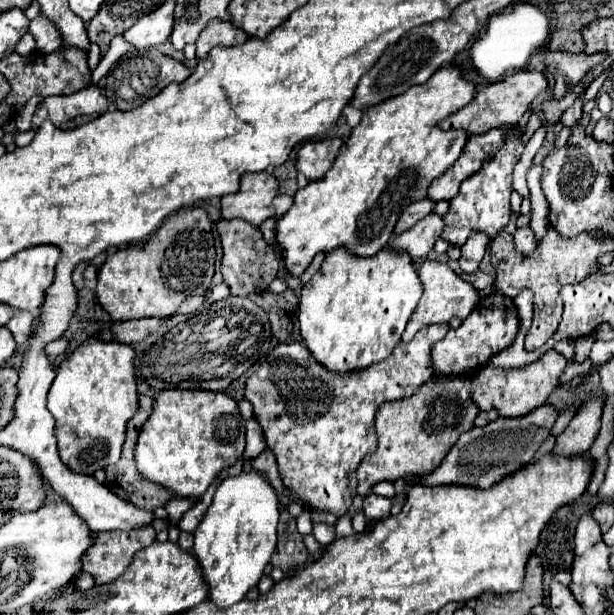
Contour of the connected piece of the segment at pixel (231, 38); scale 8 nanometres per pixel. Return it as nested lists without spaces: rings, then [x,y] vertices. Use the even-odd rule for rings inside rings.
[[[209,21],[197,39],[197,59],[207,57],[207,53],[217,45],[243,45],[247,39],[245,31],[233,27],[229,21]]]

